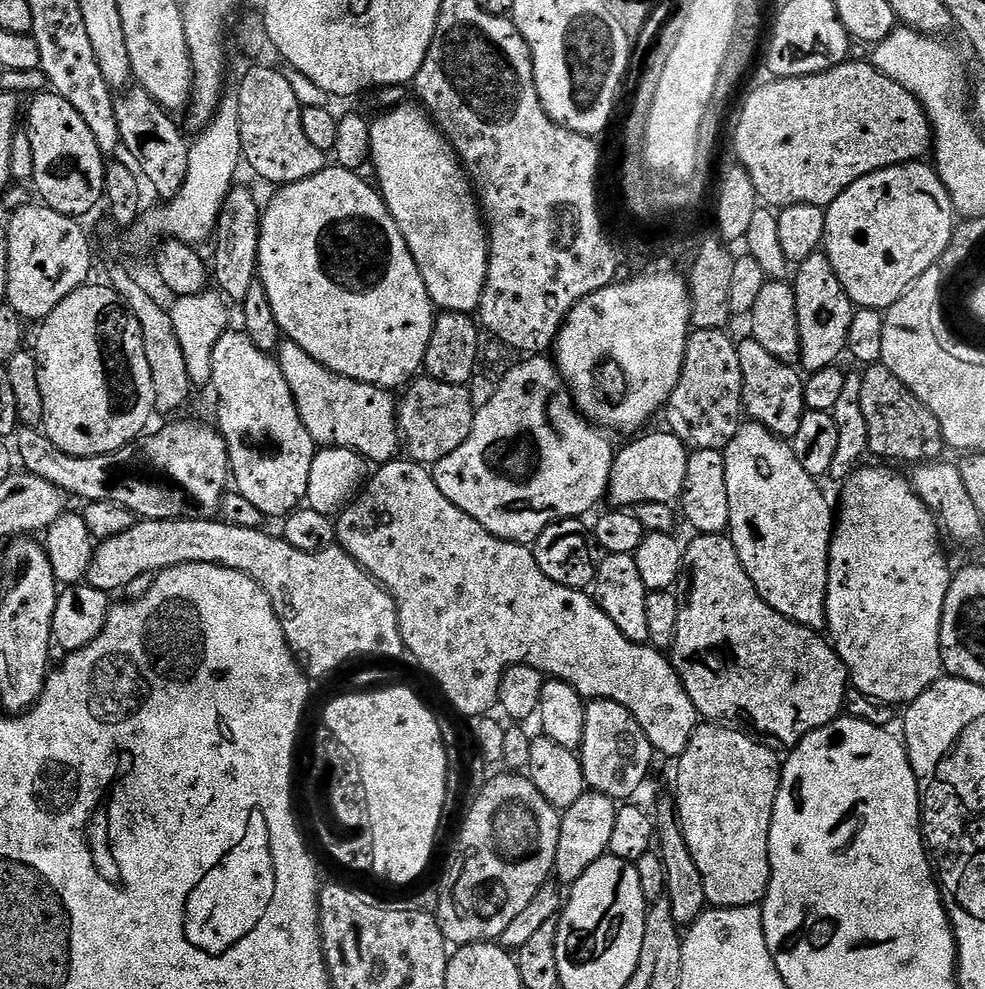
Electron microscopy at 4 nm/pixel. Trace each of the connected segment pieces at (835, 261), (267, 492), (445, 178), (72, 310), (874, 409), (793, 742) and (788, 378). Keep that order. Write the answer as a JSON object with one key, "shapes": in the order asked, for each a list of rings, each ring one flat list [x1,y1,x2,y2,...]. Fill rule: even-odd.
{"shapes":[[[913,162,890,166,882,170,874,170,862,178,858,178,858,182,851,184,846,191,838,194,838,198,834,198,832,204,828,205,824,214,826,218,826,230,824,231,822,251,830,258,830,266,834,266,834,274,838,274,838,282,842,282,846,294,852,299,852,303,857,309,875,308,877,310,887,310,890,306,894,306,894,302,898,302,898,298,902,298,902,294,906,294,906,290,919,276,926,274,926,270,937,267,940,256,946,250,947,243,951,240,954,227,952,216,954,217,952,199,931,163]],[[226,331,214,346,213,378,211,391,216,391,216,420,224,440,228,443,230,476,235,491,246,502,258,506,266,518,280,516,286,518,308,499,310,486,310,466,314,466,318,446,310,438,310,430,298,414,294,394,282,378,279,359,275,355,258,350,254,342,244,332]],[[401,103,385,116,371,121,371,167,376,167,378,191,384,198,418,270,433,305,445,312,475,313,480,307,484,283,488,277,488,229,474,191,459,156,444,133,436,127,431,116,419,103]],[[92,282,71,292,39,325,40,337,36,340,36,348,34,347,36,362,39,364,39,384,44,403,42,431,45,436,50,438,50,442,54,442,54,446,58,450,71,456,109,456,112,452,124,452,131,440,133,442,139,441,145,435,146,429,144,427,147,426,148,419,154,416,156,406,154,378,150,378,150,362,146,362,146,346,142,346,142,330,138,326,138,318,134,318,134,314,113,288,103,287,99,288,95,282]],[[884,363,869,364,860,376,862,382,862,418,866,418,868,452,881,456,881,461,897,460,907,466,936,462,946,452,942,426,934,414]],[[700,534,695,538,697,540,692,545,687,545,684,548,683,571,686,573,686,580,688,576,688,601,685,599,680,606,676,637,670,649,672,664,680,676,680,681,686,690,686,694,690,694,690,702,694,702,697,713,705,721,723,722,725,725,747,730,753,737,759,738,761,741,767,742,777,749,784,748,783,750,791,750,799,744,800,739,806,734,821,728,831,720,837,719,845,711,850,691,850,681,846,666,842,662,842,658,837,654,836,649,832,647,831,643,817,629,807,628,790,618,786,618,782,614,778,614,778,610,771,608,762,599,754,586,754,582,750,582,750,574,746,574,746,570,736,553,736,547,732,545,731,539,727,535]],[[751,338,742,339,737,343,738,366,742,366,742,386,744,387,743,411,749,421,763,426,781,438,794,438,798,434,798,425,805,414,804,382,793,365,784,364,766,346]]]}

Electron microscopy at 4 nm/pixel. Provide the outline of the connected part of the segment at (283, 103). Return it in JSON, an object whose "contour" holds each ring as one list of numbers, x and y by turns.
{"contour":[[248,68,244,76,242,95,242,146,244,160,265,180,275,186,296,184,300,180,318,174,326,166,325,153,310,146,306,130,302,130,302,107,295,97,287,75,276,68]]}

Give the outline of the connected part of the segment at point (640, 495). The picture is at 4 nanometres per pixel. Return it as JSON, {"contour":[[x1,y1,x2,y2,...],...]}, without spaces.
{"contour":[[667,430,652,432,649,436,637,435,624,449,615,453,612,473,606,493,620,510,632,510,642,504,658,502,672,504,679,501,684,492,690,449]]}

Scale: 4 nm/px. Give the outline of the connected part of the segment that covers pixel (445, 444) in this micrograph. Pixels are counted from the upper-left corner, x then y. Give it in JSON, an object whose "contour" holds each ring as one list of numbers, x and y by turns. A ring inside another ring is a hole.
{"contour":[[424,374,413,379,404,394,404,400,402,396,398,404,400,430,406,452,408,448,407,455,417,464,435,466,439,460,446,458,446,454,454,454,454,450,470,438,477,408,473,406,472,393,465,385,433,380]]}

